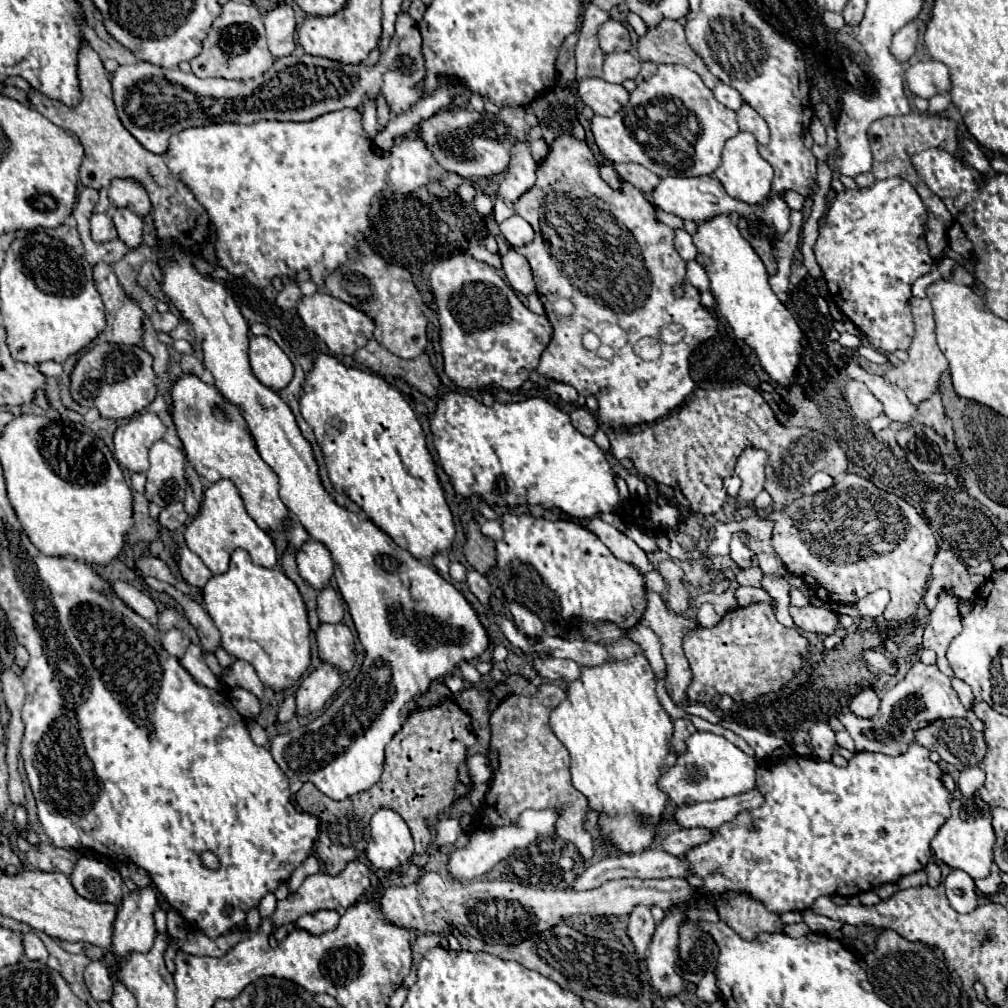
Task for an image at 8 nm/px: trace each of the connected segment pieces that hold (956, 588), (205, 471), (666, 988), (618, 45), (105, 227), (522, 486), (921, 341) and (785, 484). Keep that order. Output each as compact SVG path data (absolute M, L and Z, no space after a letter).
M940 551L932 565L932 581L930 581L930 589L924 595L924 601L928 609L934 609L936 597L940 597L944 589L952 589L952 593L956 593L960 599L974 601L978 589L984 583L986 583L986 577L968 575L966 565L960 561L956 553Z
M196 375L182 377L172 385L170 393L174 399L172 419L184 445L188 463L196 469L196 473L208 483L230 479L238 487L248 515L258 523L260 529L284 531L290 511L278 497L278 477L258 455L240 409L222 397L214 385L206 385Z
M684 905L674 907L670 913L666 913L662 925L656 927L652 943L648 947L646 965L650 971L650 981L654 991L664 999L678 997L686 991L678 957L678 929L686 919L682 909Z
M606 21L600 27L600 47L604 53L614 53L614 51L630 51L632 41L628 29L620 21Z
M94 213L90 219L90 231L92 231L92 239L96 243L104 243L104 241L112 241L118 237L116 227L112 223L112 219L106 213Z
M448 393L432 417L434 447L440 457L440 465L448 473L456 495L470 497L480 495L488 505L524 505L530 495L530 505L542 505L546 509L560 507L566 515L574 519L588 519L602 513L638 513L642 505L634 505L632 511L618 495L614 483L614 473L602 449L586 435L578 433L570 417L546 403L540 397L524 399L518 403L494 403L486 407L478 399L462 393Z
M912 297L910 299L910 307L914 311L914 323L916 323L916 335L912 339L912 345L908 349L910 357L908 361L904 361L902 365L898 367L892 367L886 377L888 381L892 381L894 385L898 385L906 395L908 399L918 405L926 399L930 399L936 391L938 391L938 381L940 381L940 375L948 369L948 361L944 357L944 353L938 349L938 343L936 343L936 333L934 333L934 315L932 315L932 307L930 307L930 301L928 299L920 299L920 297Z
M736 385L726 389L696 389L690 399L680 407L674 409L670 415L642 427L626 429L626 431L610 431L610 453L618 459L630 459L648 481L662 483L668 487L680 487L684 497L690 501L692 509L702 515L712 515L722 509L727 500L727 493L723 486L726 478L734 473L734 457L746 447L764 449L768 453L766 465L766 483L764 489L772 495L772 511L784 509L794 499L806 495L808 481L816 471L824 471L832 477L846 473L846 453L838 447L836 441L828 439L826 435L806 429L806 427L784 427L776 417L764 397L748 385Z

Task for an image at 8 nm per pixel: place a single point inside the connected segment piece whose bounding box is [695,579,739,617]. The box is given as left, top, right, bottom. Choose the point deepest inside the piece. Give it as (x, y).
(723, 602)

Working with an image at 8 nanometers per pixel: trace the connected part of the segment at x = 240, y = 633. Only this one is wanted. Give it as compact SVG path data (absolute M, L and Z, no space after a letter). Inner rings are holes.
M242 549L232 553L230 569L212 575L202 589L204 609L222 633L222 647L234 659L248 661L272 691L298 683L310 665L310 627L298 587L278 569L254 565Z

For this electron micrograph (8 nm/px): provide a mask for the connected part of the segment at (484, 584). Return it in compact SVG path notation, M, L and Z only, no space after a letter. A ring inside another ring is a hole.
M468 571L468 587L470 587L470 591L488 607L488 595L490 595L490 591L488 591L488 581L486 581L486 577L484 575L480 575L478 571Z

